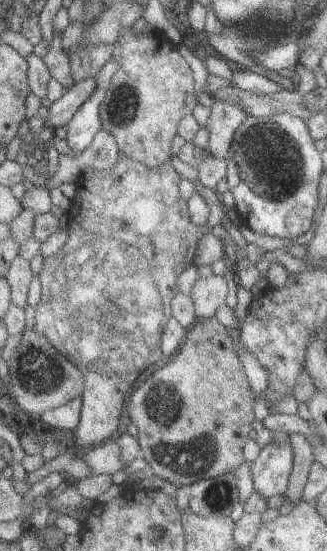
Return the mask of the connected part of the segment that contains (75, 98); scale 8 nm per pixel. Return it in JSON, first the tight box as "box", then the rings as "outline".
{"box":[43,77,95,129],"outline":[[[93,77],[86,78],[71,85],[64,90],[63,96],[51,102],[47,108],[43,126],[57,129],[65,126],[74,112],[94,93],[95,81]]]}

